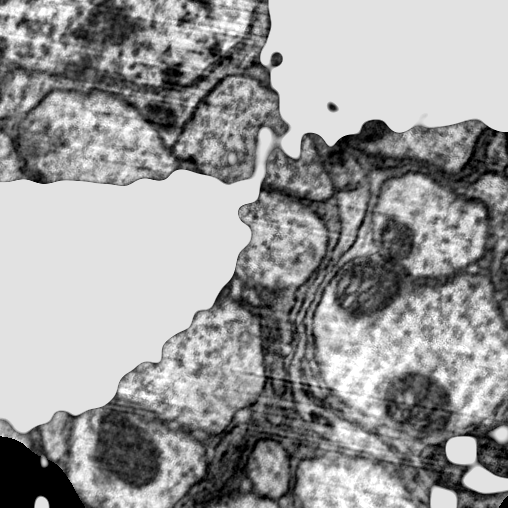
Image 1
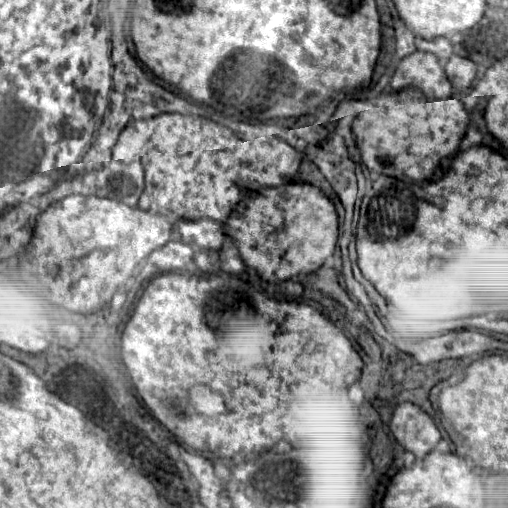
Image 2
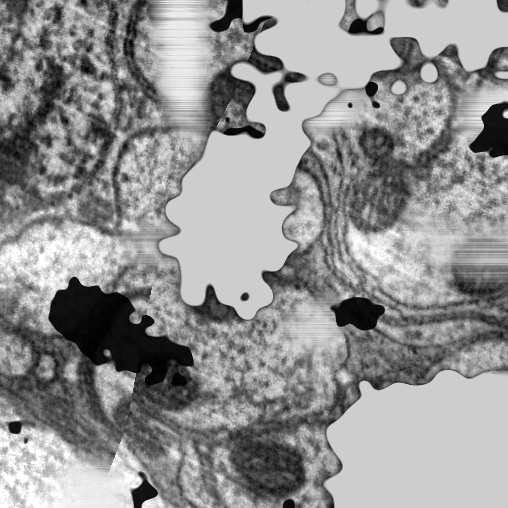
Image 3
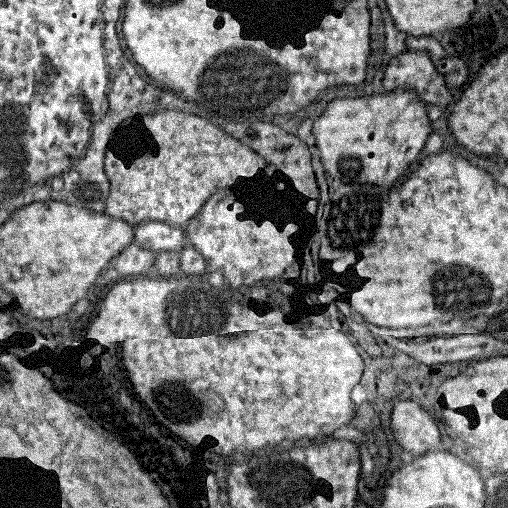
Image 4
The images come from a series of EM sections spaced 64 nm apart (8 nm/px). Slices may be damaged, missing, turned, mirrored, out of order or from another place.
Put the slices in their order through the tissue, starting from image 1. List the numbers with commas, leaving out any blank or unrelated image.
1, 3, 4, 2

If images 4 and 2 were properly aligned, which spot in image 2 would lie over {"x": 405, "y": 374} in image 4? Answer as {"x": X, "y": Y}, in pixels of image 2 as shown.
{"x": 401, "y": 373}

